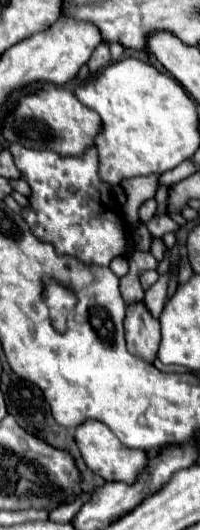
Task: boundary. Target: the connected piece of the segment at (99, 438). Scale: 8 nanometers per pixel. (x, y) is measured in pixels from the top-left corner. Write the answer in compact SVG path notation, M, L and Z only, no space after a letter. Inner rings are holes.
M87 420L87 424L79 424L75 430L75 442L87 468L111 482L129 484L131 480L135 480L135 476L139 474L139 468L143 468L145 464L145 450L127 448L125 444L119 444L119 440L111 436L111 430L105 424L99 424L97 420Z

